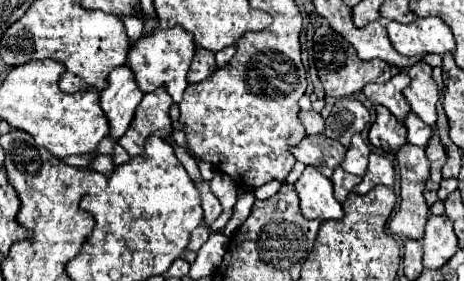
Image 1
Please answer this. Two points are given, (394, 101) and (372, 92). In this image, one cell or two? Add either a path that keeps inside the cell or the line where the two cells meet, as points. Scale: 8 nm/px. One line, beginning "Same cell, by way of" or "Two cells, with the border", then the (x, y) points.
Same cell, by way of (383, 97)

